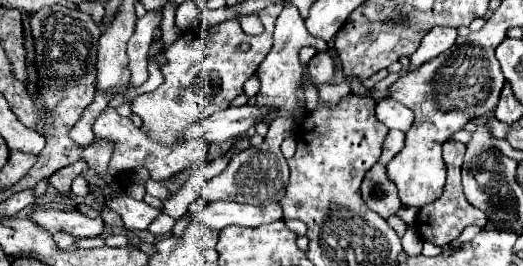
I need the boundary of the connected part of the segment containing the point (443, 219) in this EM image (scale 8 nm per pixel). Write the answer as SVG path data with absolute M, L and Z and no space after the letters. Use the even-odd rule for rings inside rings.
M448 139L442 149L444 149L444 161L446 161L446 167L448 167L448 179L446 179L446 185L444 185L444 193L434 203L428 203L426 207L422 207L418 211L418 217L416 217L416 233L422 237L422 241L428 241L436 247L444 247L444 245L452 243L454 239L458 239L460 233L464 231L464 227L468 227L468 225L484 227L486 221L488 221L486 215L478 209L472 209L472 205L464 197L461 171L466 145L460 143L460 141Z

